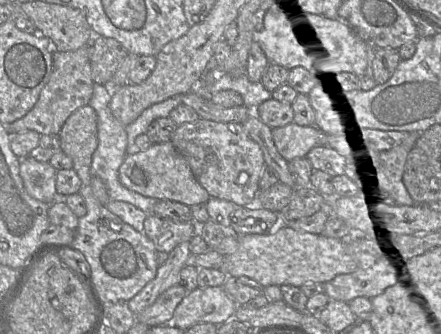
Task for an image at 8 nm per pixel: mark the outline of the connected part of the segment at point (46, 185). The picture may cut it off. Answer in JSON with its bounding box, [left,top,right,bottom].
[20,158,57,204]

